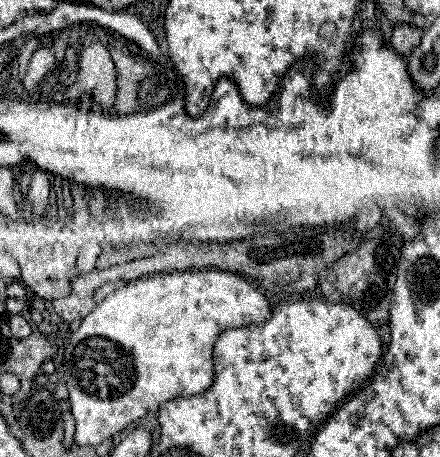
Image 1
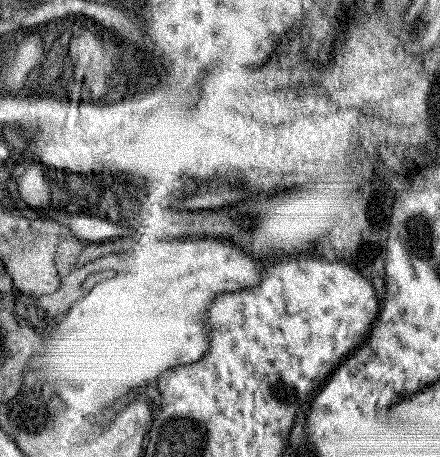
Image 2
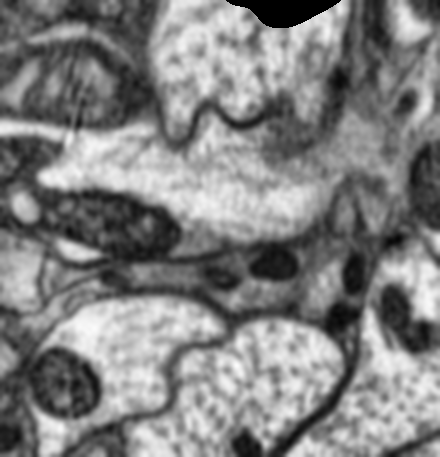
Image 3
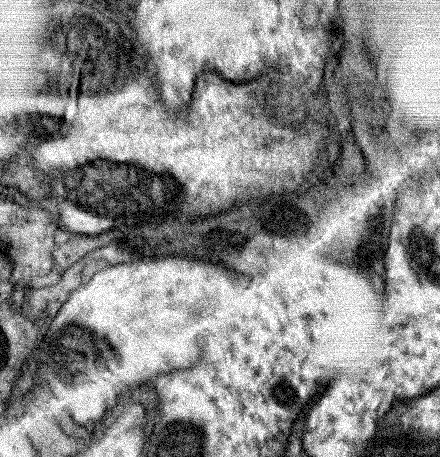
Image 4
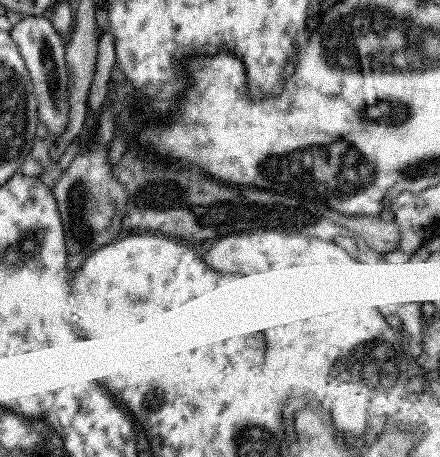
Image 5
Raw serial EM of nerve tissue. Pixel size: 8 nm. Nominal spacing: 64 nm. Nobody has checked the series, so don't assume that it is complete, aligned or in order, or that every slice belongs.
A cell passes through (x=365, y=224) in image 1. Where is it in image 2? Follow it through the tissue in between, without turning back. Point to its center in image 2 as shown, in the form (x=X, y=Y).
(x=360, y=168)

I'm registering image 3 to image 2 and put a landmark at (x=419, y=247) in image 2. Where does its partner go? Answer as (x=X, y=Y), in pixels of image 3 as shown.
(x=394, y=316)

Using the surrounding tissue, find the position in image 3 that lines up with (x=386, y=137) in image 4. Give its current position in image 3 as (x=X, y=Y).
(x=381, y=191)

